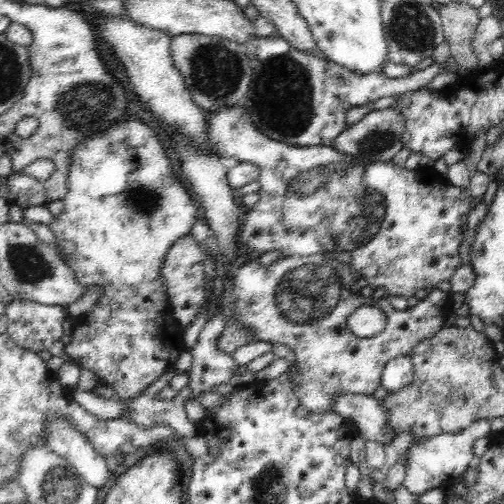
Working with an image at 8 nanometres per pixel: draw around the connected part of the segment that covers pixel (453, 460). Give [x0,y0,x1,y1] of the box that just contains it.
[403,419,491,497]

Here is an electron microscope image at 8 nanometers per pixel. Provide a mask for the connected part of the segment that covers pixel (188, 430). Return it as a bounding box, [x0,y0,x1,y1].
[122,368,196,437]

